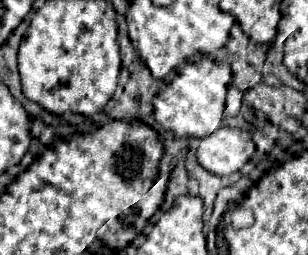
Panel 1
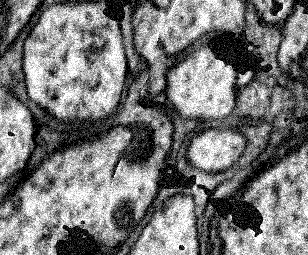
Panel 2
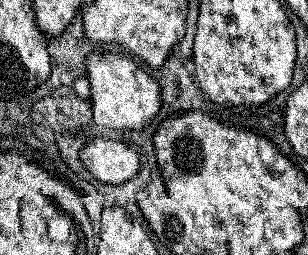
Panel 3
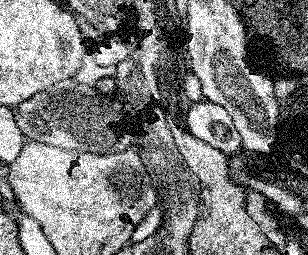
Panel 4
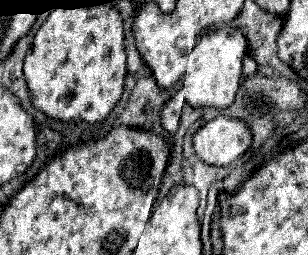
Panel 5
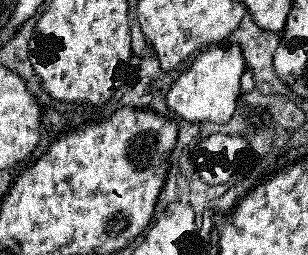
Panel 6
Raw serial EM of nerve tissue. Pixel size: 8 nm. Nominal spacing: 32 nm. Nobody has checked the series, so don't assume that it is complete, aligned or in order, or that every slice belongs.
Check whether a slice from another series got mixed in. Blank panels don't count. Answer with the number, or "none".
4

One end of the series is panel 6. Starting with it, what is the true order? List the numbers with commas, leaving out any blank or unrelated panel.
6, 5, 1, 3, 2

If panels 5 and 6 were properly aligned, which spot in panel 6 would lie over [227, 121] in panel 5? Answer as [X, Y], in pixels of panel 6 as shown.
[223, 139]

